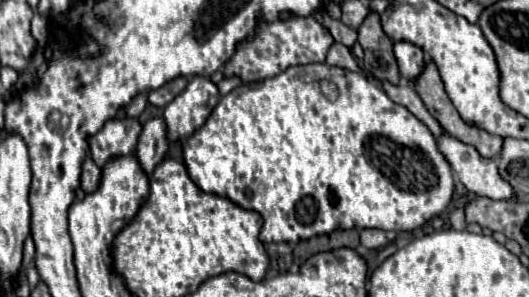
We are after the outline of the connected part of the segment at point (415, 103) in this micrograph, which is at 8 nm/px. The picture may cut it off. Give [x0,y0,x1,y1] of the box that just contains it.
[382,82,444,138]

